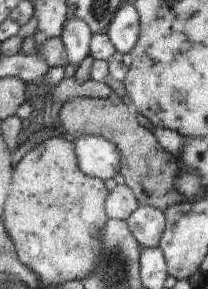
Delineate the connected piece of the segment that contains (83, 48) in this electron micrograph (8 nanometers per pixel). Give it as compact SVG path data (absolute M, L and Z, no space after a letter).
M69 16L66 27L63 28L59 38L66 46L67 66L81 64L81 61L85 60L87 54L90 53L89 46L93 33L87 23L77 16Z

